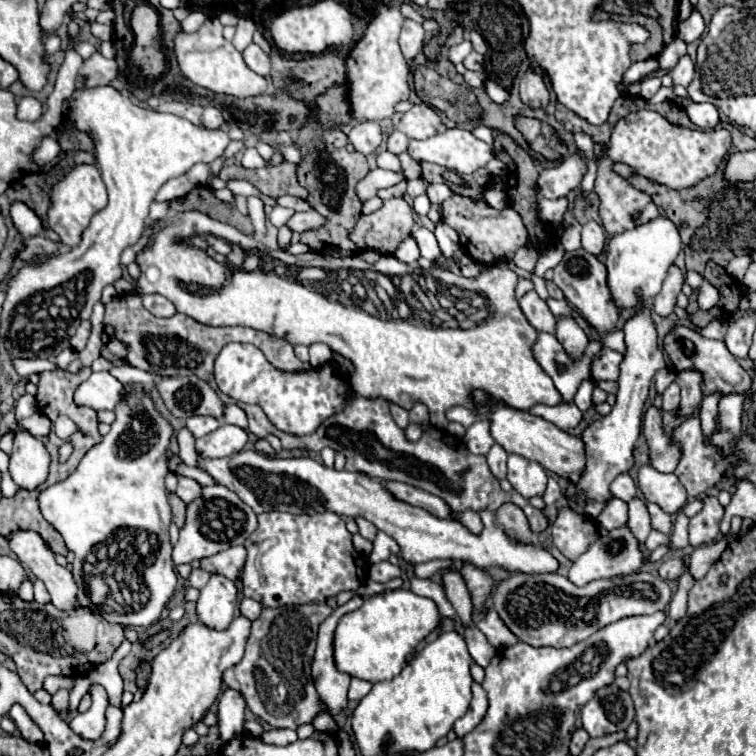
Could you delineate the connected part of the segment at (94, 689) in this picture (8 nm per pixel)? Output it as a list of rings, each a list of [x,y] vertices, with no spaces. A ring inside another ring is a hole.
[[[90,686],[90,694],[96,698],[88,712],[80,714],[76,712],[70,720],[70,728],[84,740],[94,740],[102,736],[102,730],[106,726],[104,710],[108,708],[108,696],[102,686]]]

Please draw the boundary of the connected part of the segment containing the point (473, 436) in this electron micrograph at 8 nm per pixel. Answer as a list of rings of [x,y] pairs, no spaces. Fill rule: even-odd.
[[[478,418],[470,428],[466,428],[462,442],[472,454],[486,454],[494,444],[494,438],[490,434],[490,422],[486,422],[486,418]]]

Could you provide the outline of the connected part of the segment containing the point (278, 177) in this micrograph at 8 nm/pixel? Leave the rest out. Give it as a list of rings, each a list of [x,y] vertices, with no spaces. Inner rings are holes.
[[[284,162],[280,166],[264,166],[264,168],[256,168],[256,170],[248,170],[244,166],[224,166],[220,170],[220,174],[224,174],[226,180],[234,180],[234,178],[248,180],[262,194],[268,194],[272,198],[278,198],[284,194],[306,198],[308,190],[298,184],[296,170],[298,170],[296,164]]]

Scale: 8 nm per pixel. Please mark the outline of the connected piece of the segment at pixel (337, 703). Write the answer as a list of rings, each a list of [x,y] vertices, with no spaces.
[[[354,596],[350,598],[344,606],[338,606],[322,624],[318,630],[318,644],[316,644],[316,654],[312,660],[312,678],[316,692],[320,696],[320,702],[324,704],[324,712],[330,716],[340,714],[346,704],[348,704],[348,686],[350,686],[350,676],[342,674],[334,666],[334,630],[342,614],[356,610],[362,606],[362,598]]]

